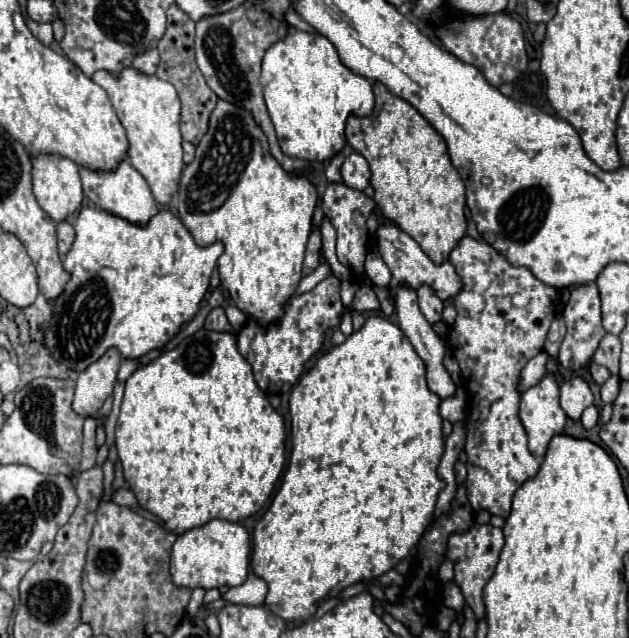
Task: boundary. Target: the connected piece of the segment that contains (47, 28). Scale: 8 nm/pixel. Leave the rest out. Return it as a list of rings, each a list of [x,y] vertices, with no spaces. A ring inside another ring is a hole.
[[[27,20],[27,26],[29,26],[29,30],[33,32],[33,36],[39,38],[43,44],[51,44],[51,42],[53,42],[53,30],[51,30],[51,24],[41,24],[41,22]]]

